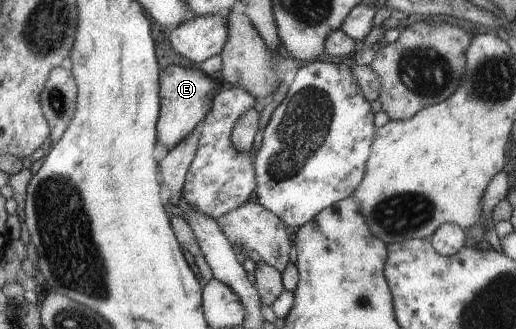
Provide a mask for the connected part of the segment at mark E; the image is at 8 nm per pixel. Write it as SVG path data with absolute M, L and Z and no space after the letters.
M168 65L161 72L161 115L158 116L158 140L162 147L171 149L200 124L210 110L213 100L212 81L201 69Z

